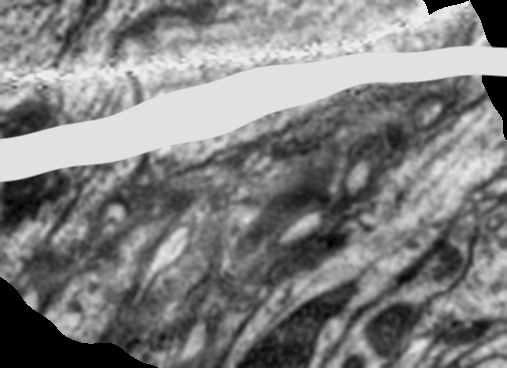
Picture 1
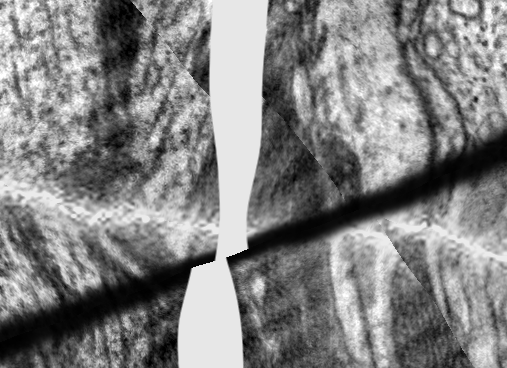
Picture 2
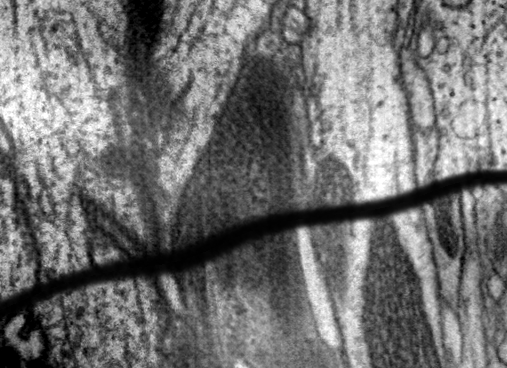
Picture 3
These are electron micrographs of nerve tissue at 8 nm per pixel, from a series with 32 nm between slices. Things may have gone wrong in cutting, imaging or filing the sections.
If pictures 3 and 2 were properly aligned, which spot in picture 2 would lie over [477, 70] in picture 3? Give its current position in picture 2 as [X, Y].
[495, 78]

